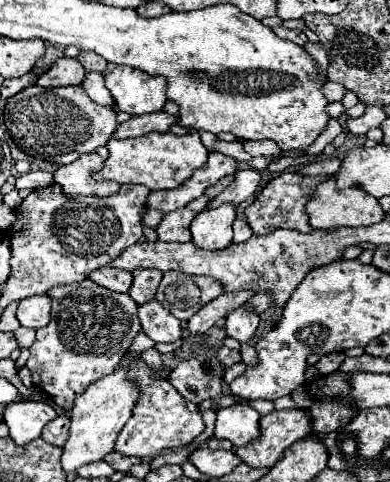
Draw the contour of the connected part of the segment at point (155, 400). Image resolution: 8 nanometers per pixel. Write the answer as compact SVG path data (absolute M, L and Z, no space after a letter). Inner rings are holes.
M141 358L133 360L127 376L131 378L131 382L139 386L139 396L137 396L131 418L121 428L115 440L115 452L123 456L137 456L137 458L157 456L163 450L173 450L173 448L191 444L193 438L197 438L205 430L205 422L201 418L199 406L195 402L185 400L175 390L175 386L169 382L169 374L171 374L171 368L167 366L153 370Z

